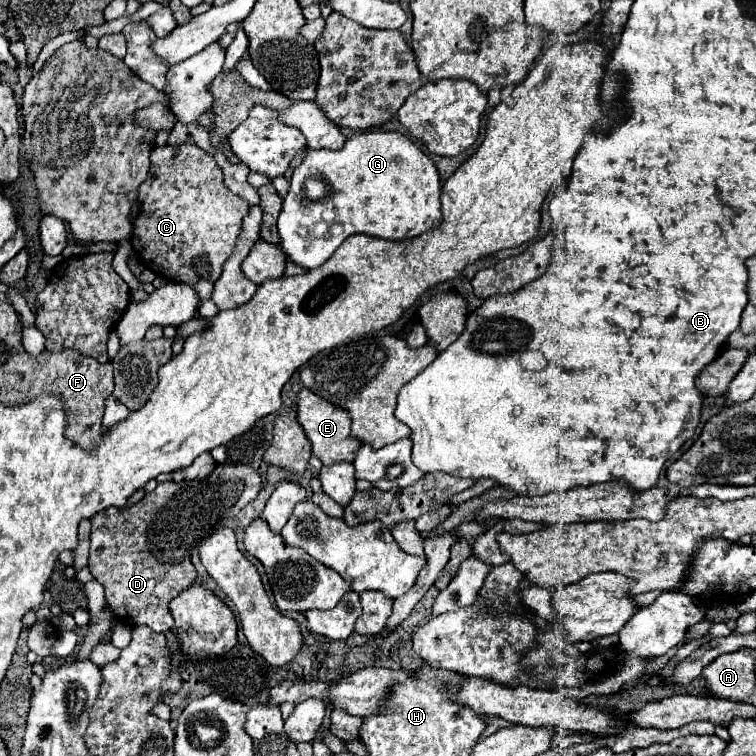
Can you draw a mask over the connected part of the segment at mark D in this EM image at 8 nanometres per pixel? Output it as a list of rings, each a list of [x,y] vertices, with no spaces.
[[[219,464],[219,466],[217,466],[207,478],[203,478],[203,480],[159,482],[157,488],[155,488],[153,492],[145,494],[139,502],[135,502],[135,504],[131,504],[131,506],[125,506],[125,508],[105,508],[105,510],[97,512],[97,514],[91,518],[93,530],[91,530],[89,570],[91,570],[93,578],[95,578],[97,582],[103,584],[103,588],[105,588],[105,598],[107,598],[107,606],[113,610],[117,622],[123,624],[123,626],[129,626],[129,628],[131,628],[131,626],[145,624],[145,626],[149,626],[149,628],[155,630],[155,632],[171,630],[171,628],[173,628],[173,616],[171,616],[171,612],[169,612],[167,606],[169,606],[169,602],[171,602],[173,596],[177,596],[177,594],[181,594],[183,590],[187,590],[187,588],[193,584],[193,580],[195,580],[195,568],[193,568],[193,564],[191,564],[191,550],[199,544],[201,536],[209,536],[209,534],[219,526],[221,520],[225,520],[225,518],[235,518],[235,516],[237,516],[237,514],[239,514],[239,512],[241,512],[241,510],[259,494],[261,486],[263,486],[263,484],[261,484],[261,476],[259,476],[251,466],[241,466],[241,464]]]

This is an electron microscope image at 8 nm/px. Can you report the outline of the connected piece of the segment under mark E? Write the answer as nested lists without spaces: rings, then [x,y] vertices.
[[[301,388],[297,394],[297,420],[303,426],[307,440],[313,446],[313,456],[317,456],[325,466],[331,466],[337,462],[353,462],[355,452],[361,446],[361,442],[357,442],[355,438],[353,438],[353,442],[349,442],[351,418],[345,410],[333,406],[331,402],[325,402],[317,394],[313,394],[311,390]]]

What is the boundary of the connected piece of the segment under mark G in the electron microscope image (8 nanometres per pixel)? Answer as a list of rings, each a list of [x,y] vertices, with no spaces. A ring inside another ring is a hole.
[[[361,132],[345,140],[339,150],[315,150],[309,152],[301,166],[293,172],[289,194],[283,200],[283,208],[279,214],[279,236],[281,248],[285,254],[299,266],[313,270],[321,266],[331,254],[343,244],[345,238],[353,234],[367,234],[385,240],[407,240],[415,238],[441,222],[441,178],[433,160],[405,134],[399,132]],[[307,178],[323,178],[329,186],[323,200],[311,200],[305,196],[303,182]]]

